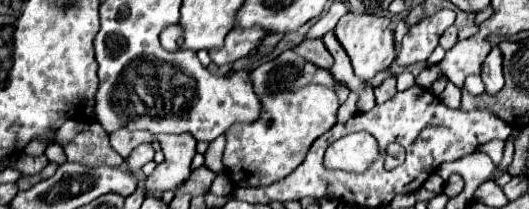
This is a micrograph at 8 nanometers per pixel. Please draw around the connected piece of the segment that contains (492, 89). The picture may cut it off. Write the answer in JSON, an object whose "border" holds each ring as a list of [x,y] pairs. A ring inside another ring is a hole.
{"border":[[[497,47],[491,49],[491,53],[487,55],[485,63],[483,63],[483,69],[481,69],[481,77],[483,77],[483,83],[485,83],[485,93],[497,93],[501,91],[503,87],[503,55]]]}

